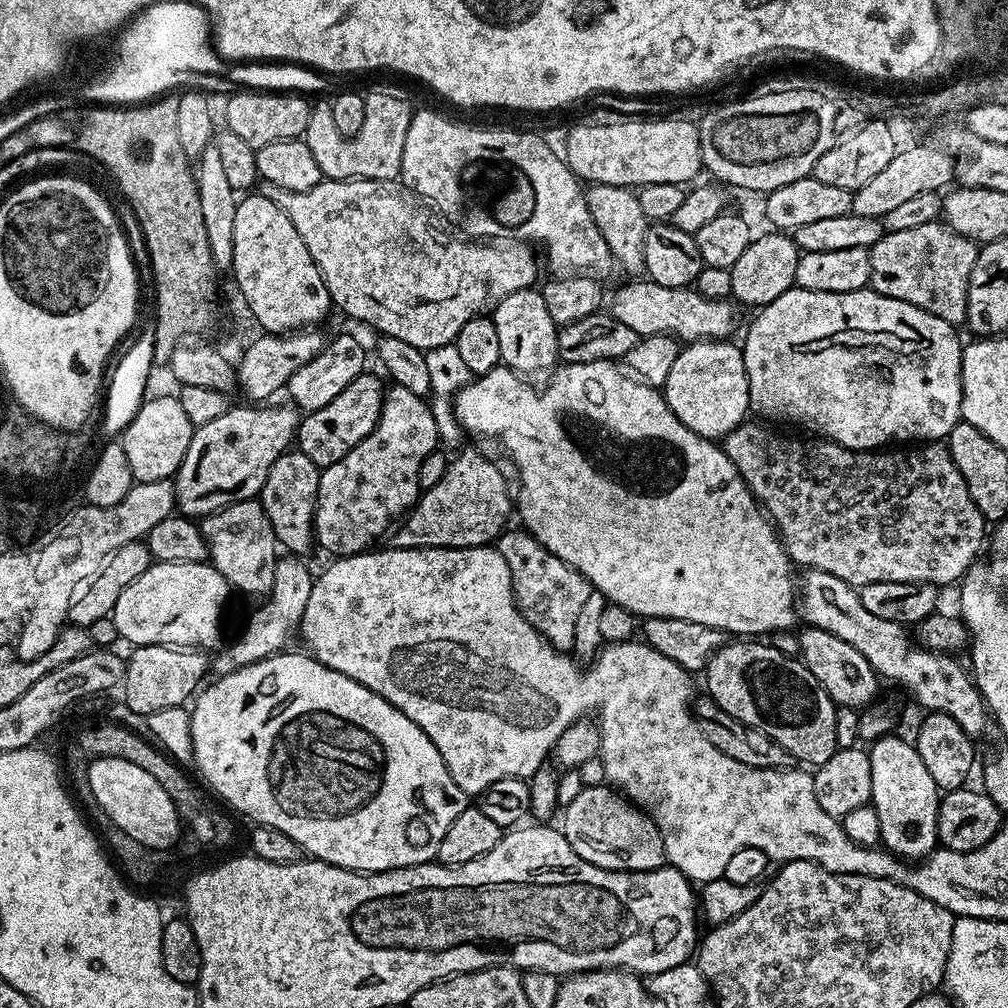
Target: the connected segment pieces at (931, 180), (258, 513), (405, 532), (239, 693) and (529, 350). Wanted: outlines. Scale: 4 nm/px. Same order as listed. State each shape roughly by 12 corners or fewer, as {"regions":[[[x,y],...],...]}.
{"regions":[[[901,147],[851,212],[883,218],[918,194],[947,189],[943,147]],[[259,499],[199,521],[229,589],[263,597],[278,545]],[[480,452],[449,463],[393,548],[483,548],[514,496]],[[311,654],[216,676],[192,760],[352,872],[435,861],[438,746]],[[543,291],[498,302],[503,367],[517,374],[558,364],[557,331]]]}

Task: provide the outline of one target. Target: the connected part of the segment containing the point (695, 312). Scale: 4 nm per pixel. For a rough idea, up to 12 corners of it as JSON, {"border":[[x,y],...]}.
{"border":[[632,278],[607,301],[640,338],[727,340],[731,299]]}

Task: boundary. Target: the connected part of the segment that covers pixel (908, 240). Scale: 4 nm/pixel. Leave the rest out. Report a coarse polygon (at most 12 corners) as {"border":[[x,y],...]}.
{"border":[[943,222],[885,231],[871,291],[967,321],[977,241]]}

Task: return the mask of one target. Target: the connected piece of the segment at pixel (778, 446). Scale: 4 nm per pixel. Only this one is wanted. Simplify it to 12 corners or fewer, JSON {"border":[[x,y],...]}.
{"border":[[722,441],[793,565],[955,585],[986,521],[944,442]]}

